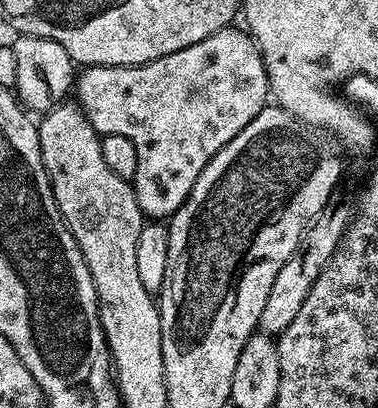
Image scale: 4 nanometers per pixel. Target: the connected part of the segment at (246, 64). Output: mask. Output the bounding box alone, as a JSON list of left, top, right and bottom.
[73,25,269,221]

